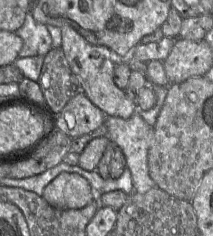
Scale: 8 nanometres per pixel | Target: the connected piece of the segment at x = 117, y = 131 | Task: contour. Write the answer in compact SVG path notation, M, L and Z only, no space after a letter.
M136 112L127 119L109 116L104 122L107 137L119 147L126 158L132 175L134 191L144 193L157 187L148 171L148 149L152 143L154 129Z

